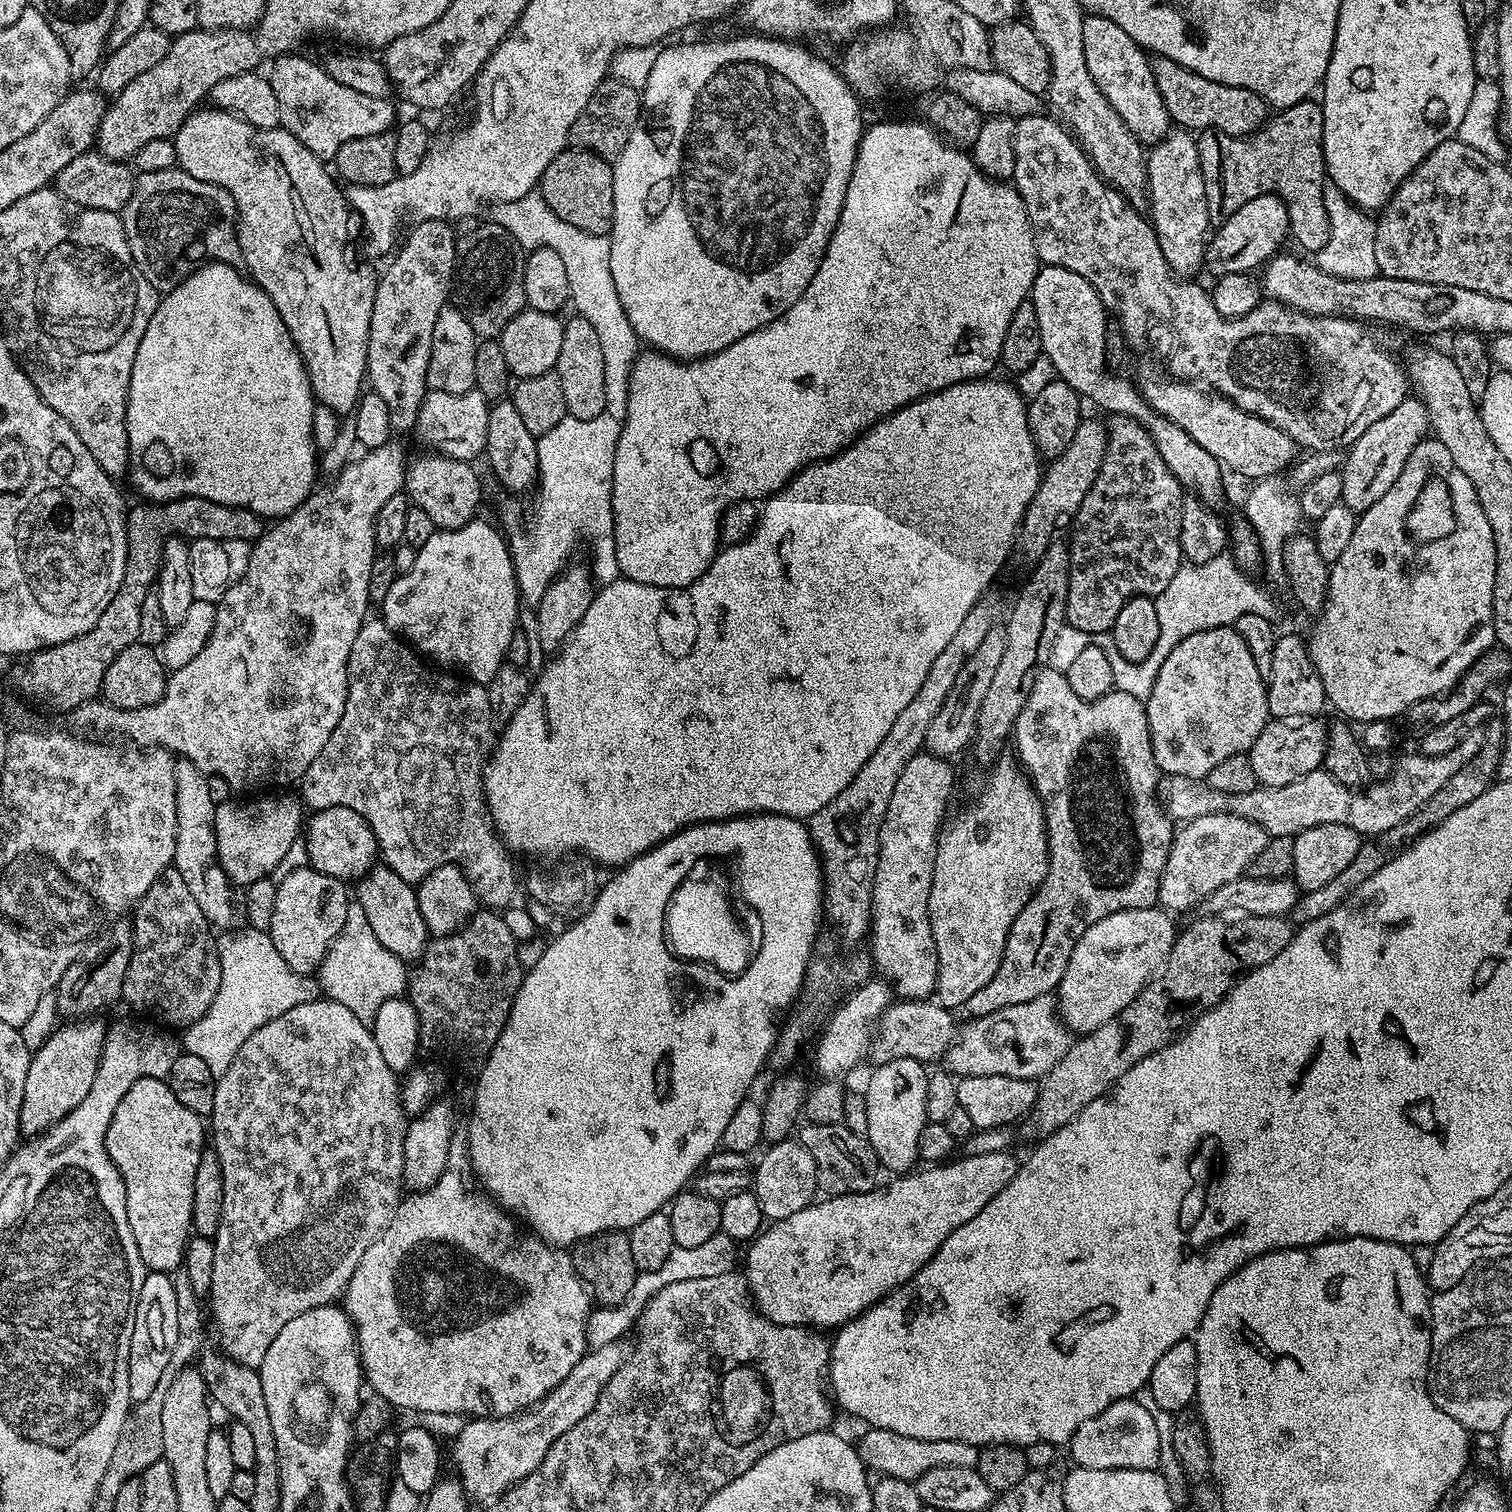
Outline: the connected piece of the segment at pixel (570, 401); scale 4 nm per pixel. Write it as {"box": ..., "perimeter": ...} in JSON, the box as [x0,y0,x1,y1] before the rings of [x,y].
{"box":[555,314,605,418],"perimeter":[[[572,314],[564,320],[562,351],[558,354],[555,374],[562,382],[562,398],[566,398],[568,415],[574,418],[598,418],[605,415],[605,360],[602,359],[601,343],[597,331],[586,318]]]}

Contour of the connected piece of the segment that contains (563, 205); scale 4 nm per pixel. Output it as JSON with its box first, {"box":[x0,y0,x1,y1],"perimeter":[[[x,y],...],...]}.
{"box":[538,150,614,236],"perimeter":[[[565,150],[556,155],[554,162],[550,162],[550,166],[546,166],[538,185],[538,191],[540,196],[546,200],[547,206],[550,206],[563,222],[568,222],[571,226],[576,226],[590,235],[608,236],[614,222],[614,174],[612,169],[613,165],[605,157],[595,156],[593,152]]]}

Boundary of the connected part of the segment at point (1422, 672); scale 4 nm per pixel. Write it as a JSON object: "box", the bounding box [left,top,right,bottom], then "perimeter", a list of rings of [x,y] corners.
{"box":[1307,438,1497,722],"perimeter":[[[1425,438],[1406,460],[1402,474],[1398,474],[1398,482],[1370,506],[1370,510],[1359,513],[1354,534],[1347,543],[1342,556],[1330,564],[1328,574],[1328,594],[1326,607],[1320,616],[1320,624],[1312,628],[1312,637],[1307,637],[1308,653],[1322,678],[1324,694],[1329,705],[1332,704],[1341,712],[1341,717],[1349,721],[1367,722],[1370,720],[1395,721],[1395,716],[1403,717],[1408,708],[1419,700],[1432,697],[1443,697],[1452,692],[1460,680],[1482,656],[1491,651],[1497,643],[1494,622],[1492,621],[1492,607],[1494,606],[1494,582],[1496,581],[1496,547],[1494,534],[1490,530],[1490,522],[1486,522],[1486,514],[1482,510],[1482,502],[1478,502],[1476,488],[1462,474],[1462,470],[1454,467],[1454,458],[1450,458],[1450,450],[1442,446],[1442,442],[1435,438]]]}

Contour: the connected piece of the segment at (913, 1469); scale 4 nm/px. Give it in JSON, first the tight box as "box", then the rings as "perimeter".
{"box":[857,1428,980,1481],"perimeter":[[[870,1428],[867,1433],[857,1441],[857,1452],[863,1458],[866,1468],[875,1470],[879,1475],[902,1478],[915,1481],[927,1470],[938,1466],[962,1466],[975,1468],[978,1462],[980,1448],[972,1443],[961,1442],[958,1439],[918,1439],[896,1434],[885,1428]]]}

